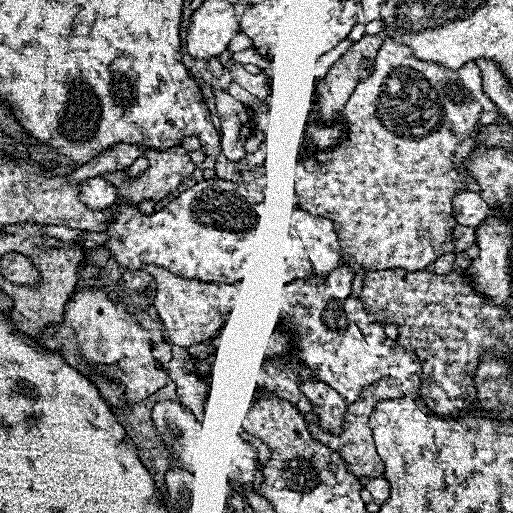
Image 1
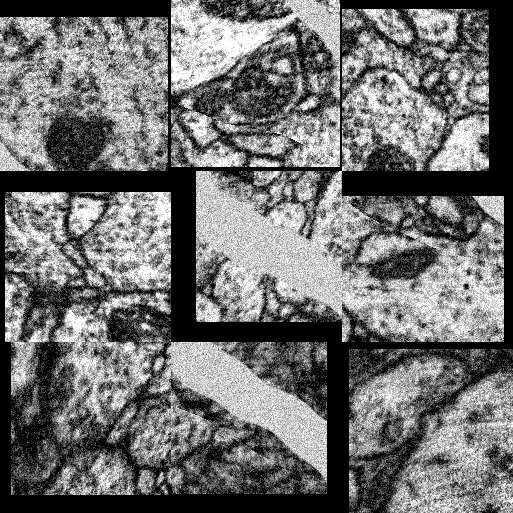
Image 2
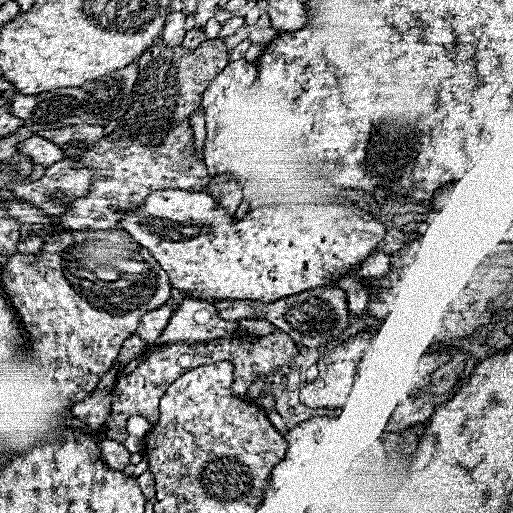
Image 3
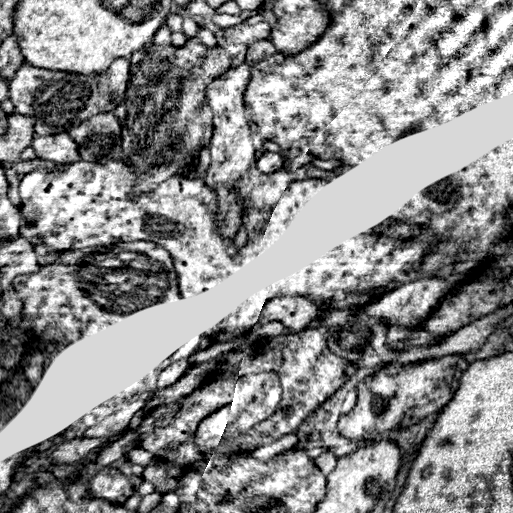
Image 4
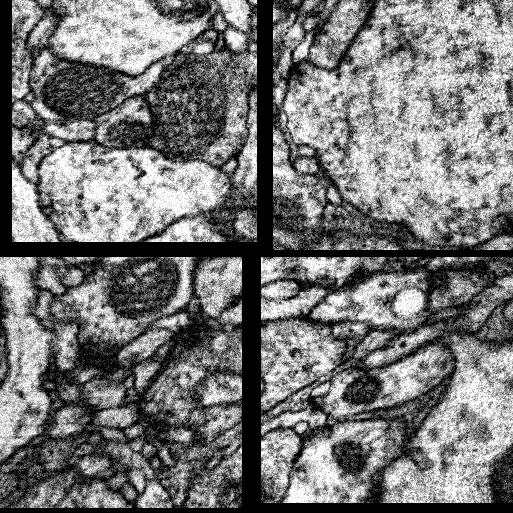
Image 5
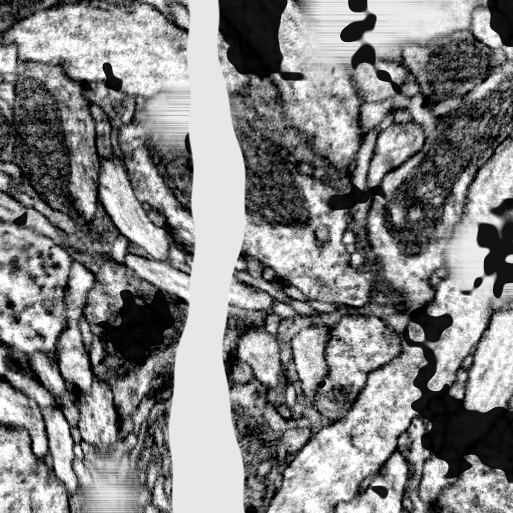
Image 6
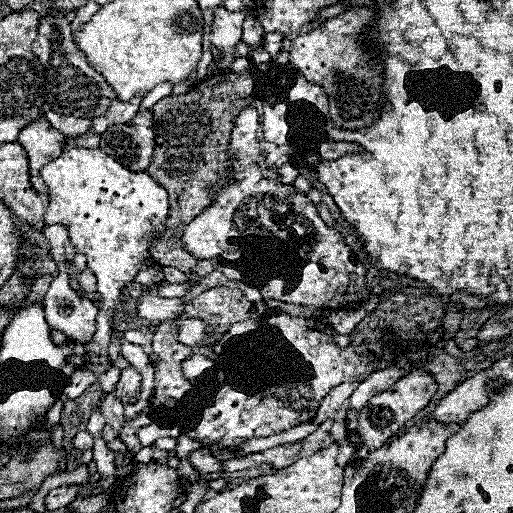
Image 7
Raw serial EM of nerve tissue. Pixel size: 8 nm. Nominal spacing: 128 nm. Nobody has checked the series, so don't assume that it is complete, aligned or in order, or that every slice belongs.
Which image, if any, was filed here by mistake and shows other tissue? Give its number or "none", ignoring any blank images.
6

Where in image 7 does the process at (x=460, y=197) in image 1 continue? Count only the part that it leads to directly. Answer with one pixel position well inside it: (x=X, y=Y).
(x=72, y=127)

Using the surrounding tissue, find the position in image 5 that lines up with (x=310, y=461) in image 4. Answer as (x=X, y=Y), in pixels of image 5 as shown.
(x=282, y=425)

